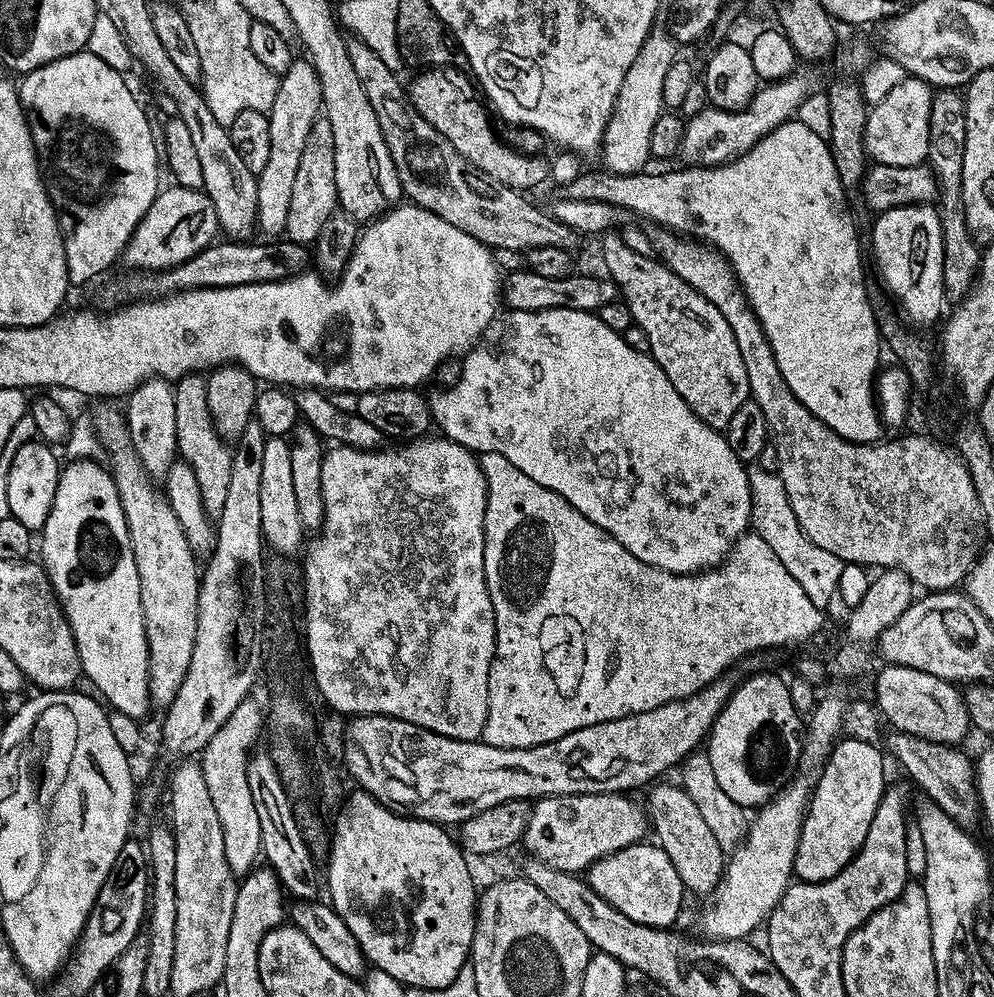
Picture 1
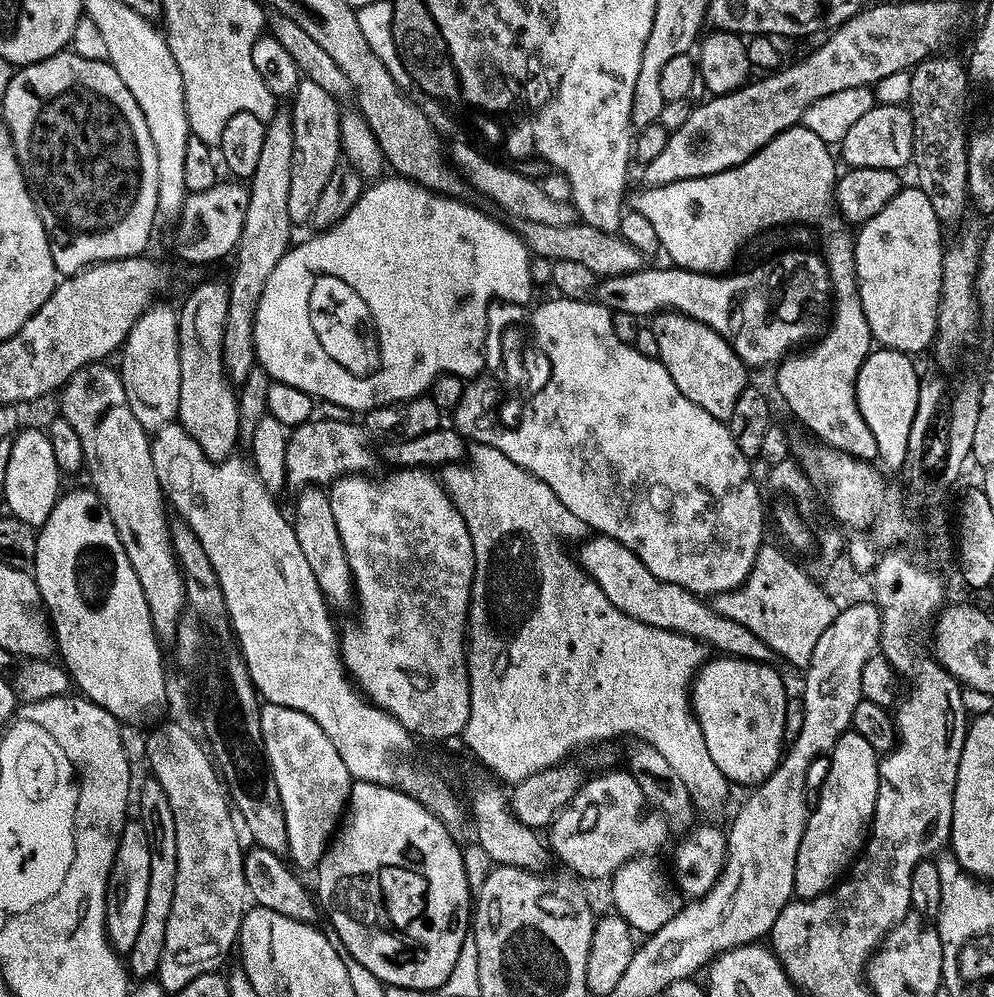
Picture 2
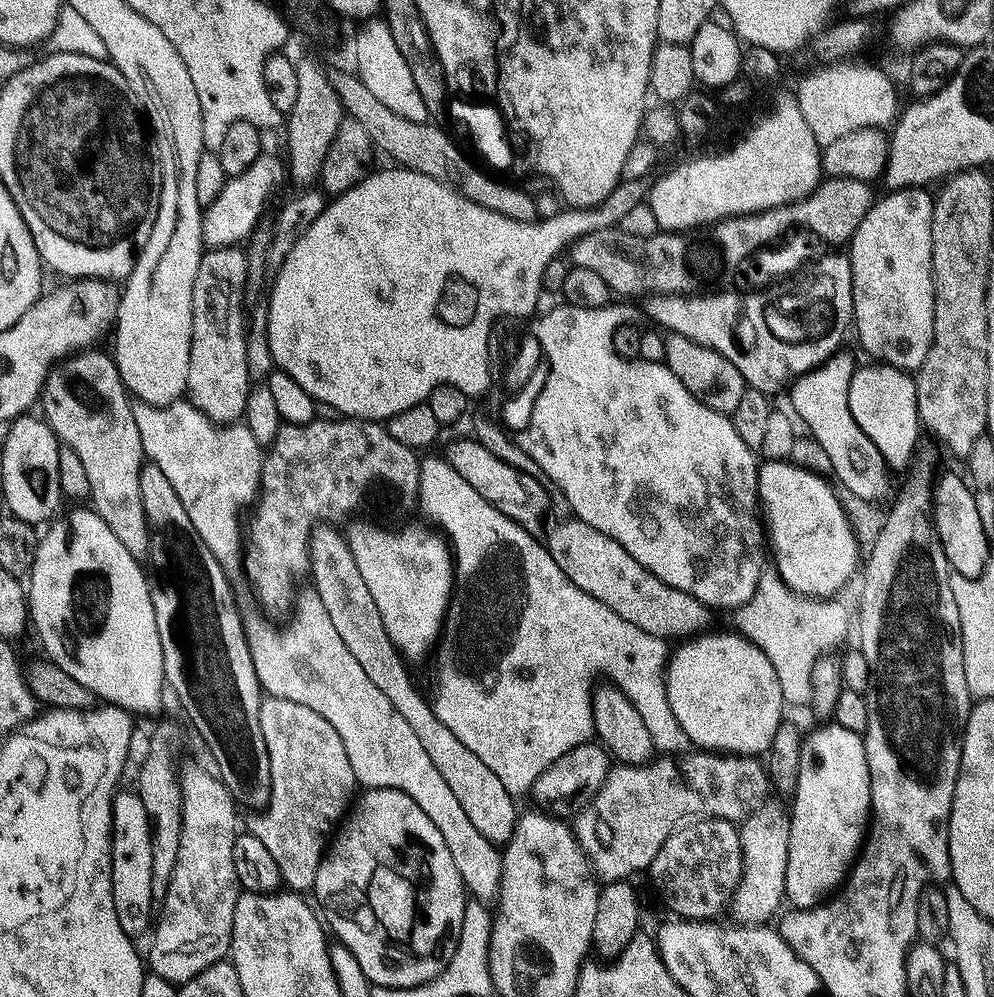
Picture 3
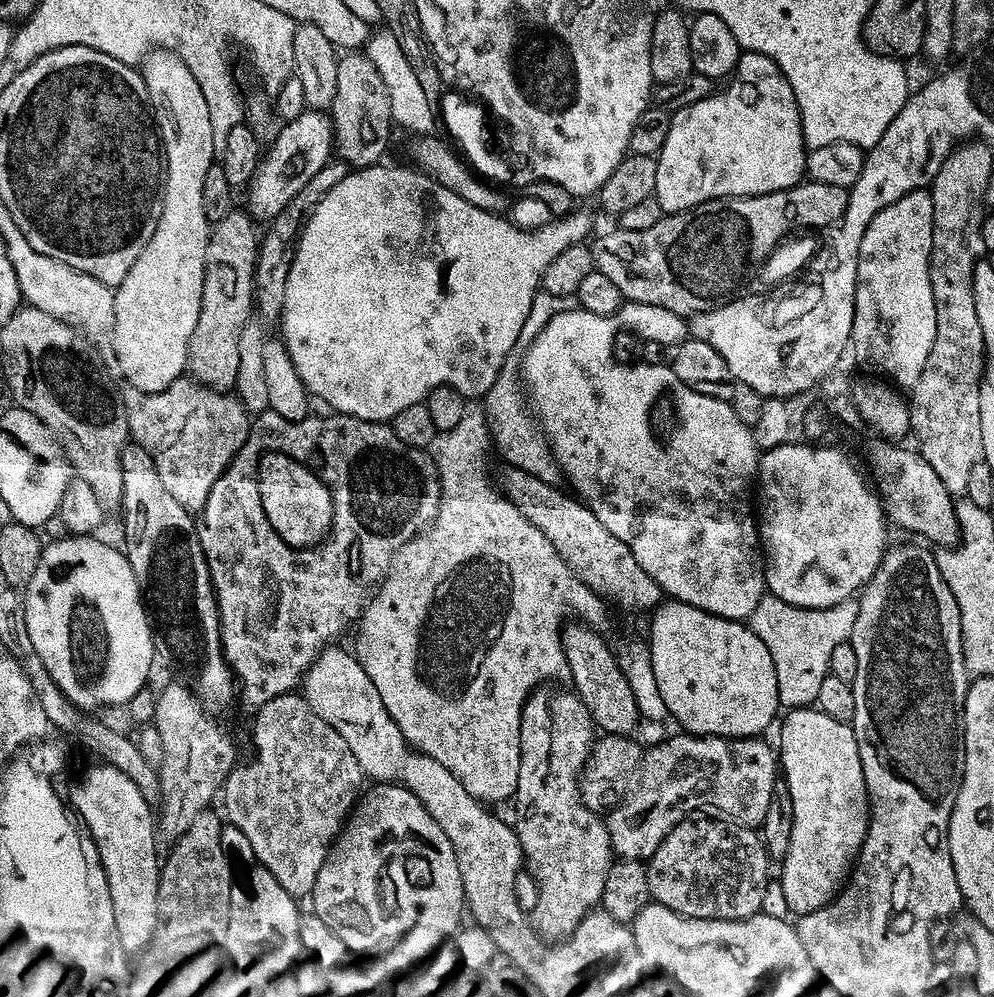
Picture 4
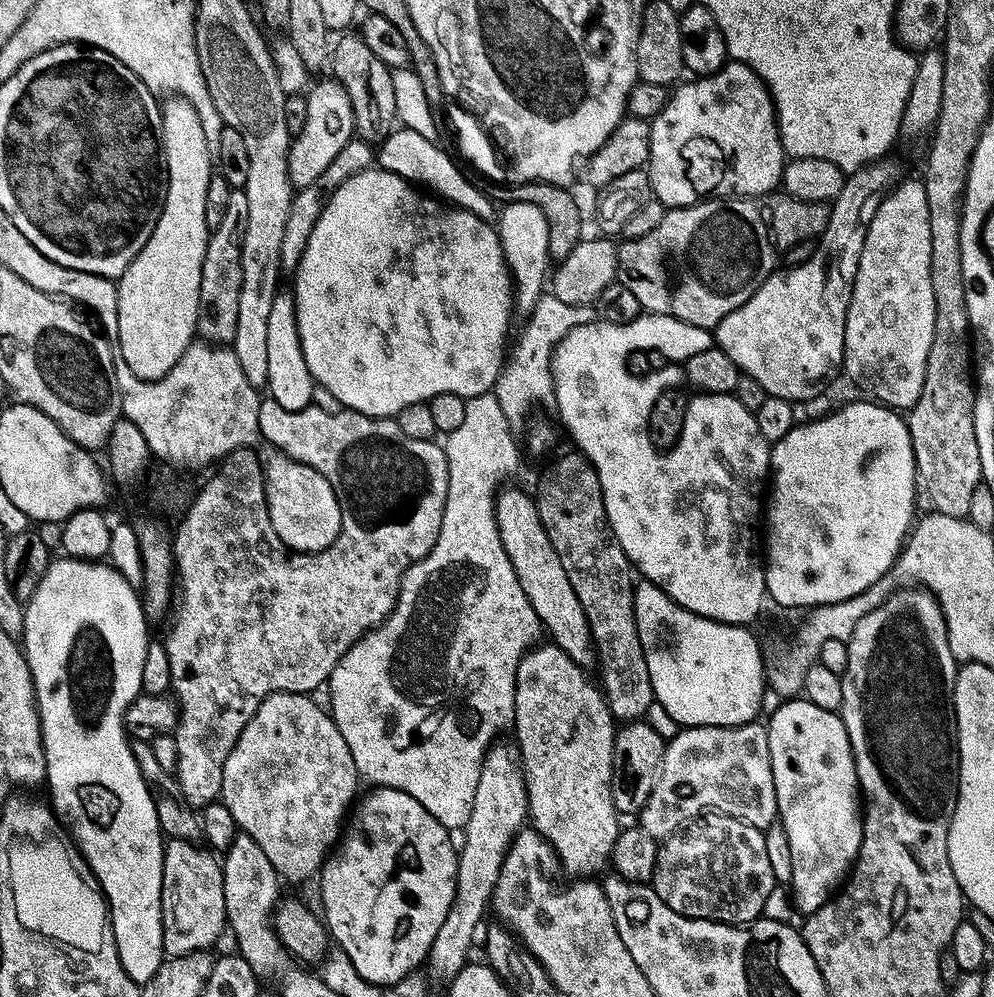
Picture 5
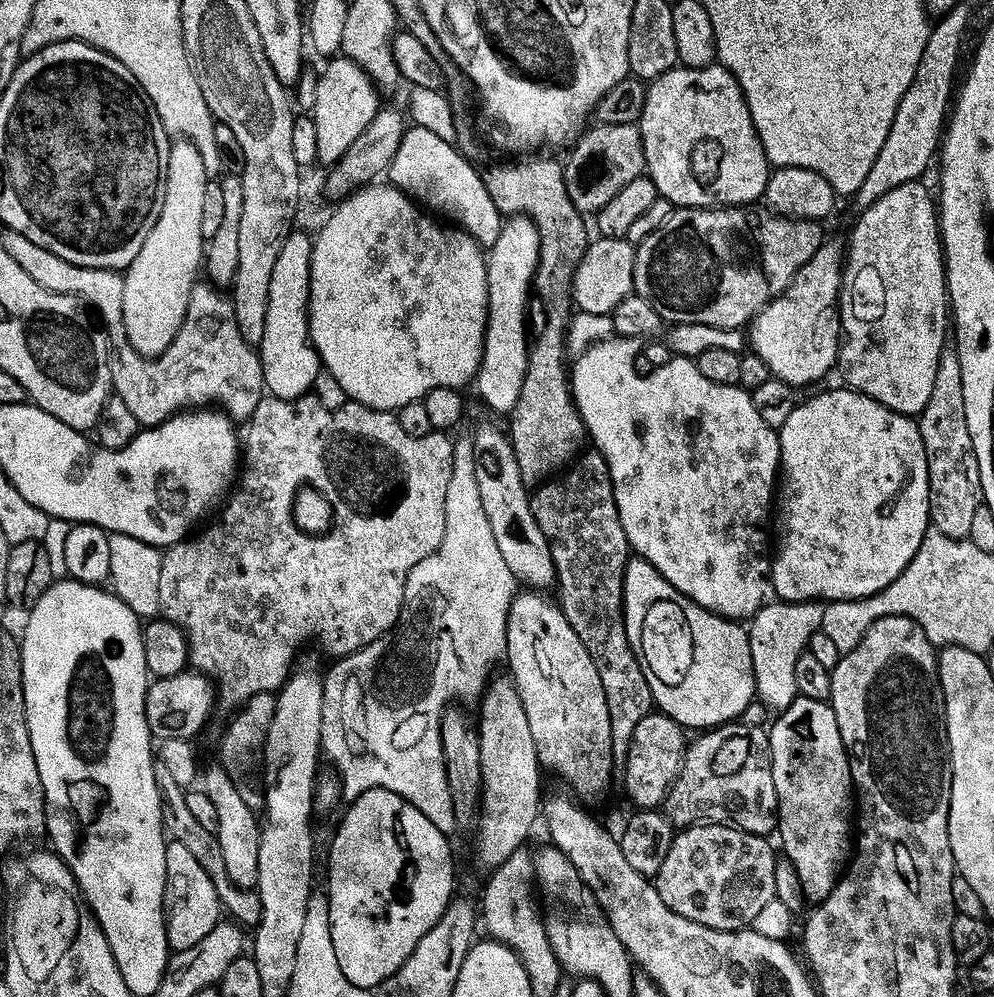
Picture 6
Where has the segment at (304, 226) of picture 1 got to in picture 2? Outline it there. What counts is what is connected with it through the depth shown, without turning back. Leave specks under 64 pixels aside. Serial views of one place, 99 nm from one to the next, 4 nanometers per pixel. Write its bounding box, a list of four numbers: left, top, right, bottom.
[287,79,342,225]

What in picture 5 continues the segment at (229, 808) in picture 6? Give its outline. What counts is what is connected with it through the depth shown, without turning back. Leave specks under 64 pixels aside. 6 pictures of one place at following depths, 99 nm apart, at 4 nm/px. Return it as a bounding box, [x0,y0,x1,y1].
[223,832,282,974]

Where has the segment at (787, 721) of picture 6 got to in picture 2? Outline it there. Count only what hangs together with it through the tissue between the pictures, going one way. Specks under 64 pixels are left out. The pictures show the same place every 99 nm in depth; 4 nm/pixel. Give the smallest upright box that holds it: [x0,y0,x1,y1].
[794,730,878,898]

